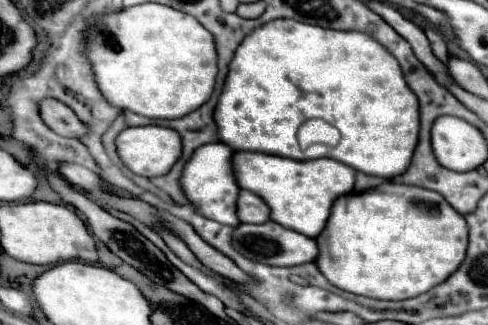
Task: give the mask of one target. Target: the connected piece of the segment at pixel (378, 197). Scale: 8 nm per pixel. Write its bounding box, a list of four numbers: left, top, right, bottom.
[315,182,467,298]

